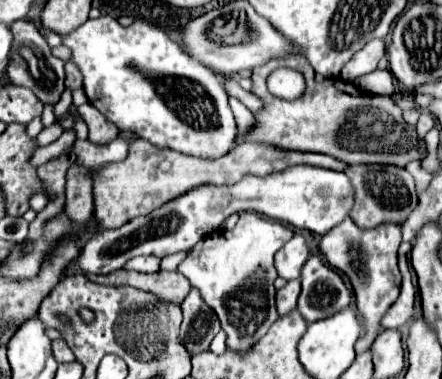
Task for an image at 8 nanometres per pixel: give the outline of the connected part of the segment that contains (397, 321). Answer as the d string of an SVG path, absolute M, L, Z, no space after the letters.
M407 256L398 258L398 267L402 272L402 290L398 300L390 306L386 316L382 318L384 328L400 328L412 318L412 308L414 308L414 286L412 286L412 276L410 276L409 260Z

